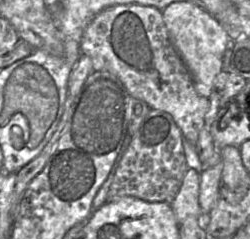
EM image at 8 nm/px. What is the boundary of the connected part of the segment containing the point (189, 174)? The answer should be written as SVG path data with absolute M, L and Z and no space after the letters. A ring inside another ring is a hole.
M188 168L181 187L171 202L172 210L178 223L188 217L195 217L203 223L203 213L199 204L200 173Z

